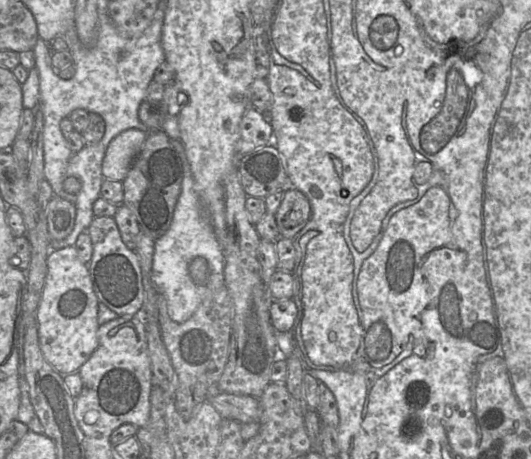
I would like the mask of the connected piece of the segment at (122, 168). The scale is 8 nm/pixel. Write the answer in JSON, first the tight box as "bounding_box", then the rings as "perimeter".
{"bounding_box":[102,128,147,182],"perimeter":[[[134,128],[127,129],[112,139],[102,162],[103,176],[122,182],[146,138],[147,133]]]}

